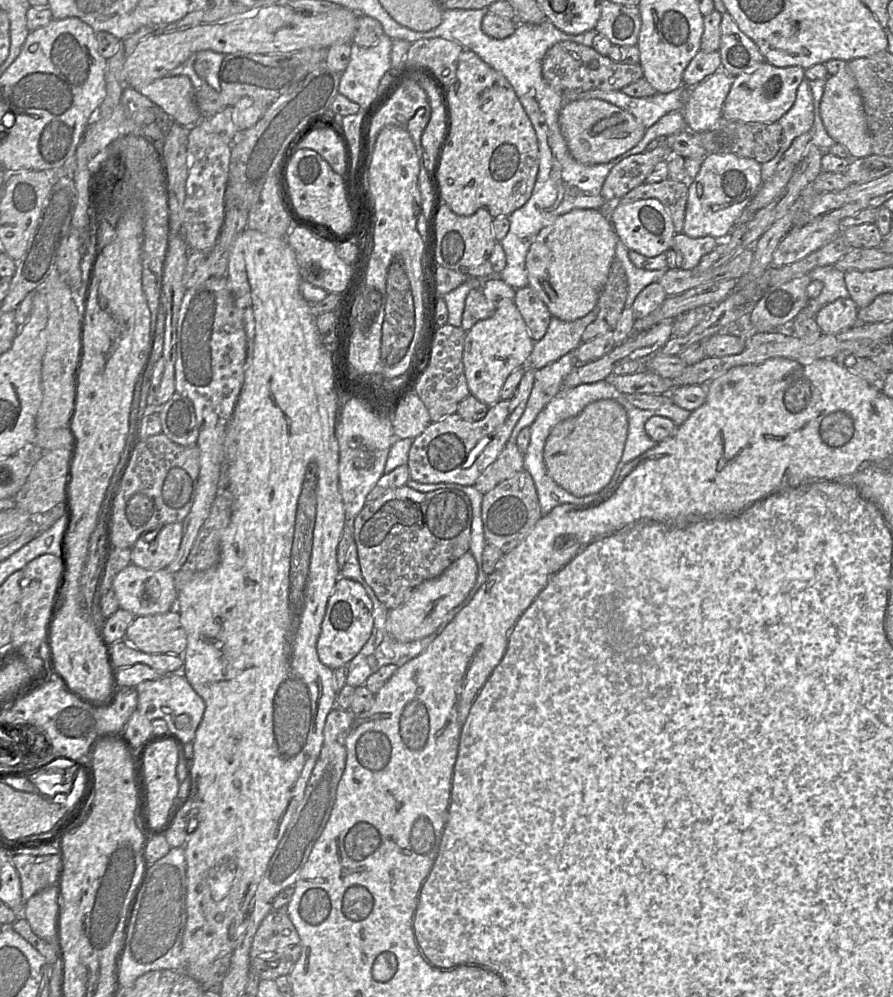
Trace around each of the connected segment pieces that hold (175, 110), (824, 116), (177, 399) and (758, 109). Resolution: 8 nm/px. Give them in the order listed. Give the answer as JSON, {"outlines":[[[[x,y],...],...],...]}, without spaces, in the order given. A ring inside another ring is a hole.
{"outlines":[[[[185,75],[164,76],[133,88],[184,127],[196,125],[202,119],[196,105],[192,82]]],[[[848,68],[827,77],[820,101],[820,116],[829,136],[836,143],[847,148],[851,157],[858,159],[873,154],[871,137],[863,109],[863,101],[857,87],[857,82]]],[[[175,392],[157,410],[161,420],[161,433],[181,446],[196,444],[199,436],[198,423],[189,398]]],[[[767,61],[749,72],[737,75],[724,101],[722,116],[747,123],[777,122],[794,104],[797,88],[804,77],[800,66],[776,67]]]]}

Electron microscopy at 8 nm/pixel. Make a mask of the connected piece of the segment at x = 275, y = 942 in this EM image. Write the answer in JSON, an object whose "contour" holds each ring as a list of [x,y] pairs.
{"contour":[[[284,909],[271,910],[260,923],[250,949],[250,967],[260,979],[275,980],[290,973],[301,954],[300,937]]]}

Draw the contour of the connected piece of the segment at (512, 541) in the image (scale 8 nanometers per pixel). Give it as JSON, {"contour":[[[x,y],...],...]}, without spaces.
{"contour":[[[525,469],[483,495],[482,522],[486,543],[503,553],[508,553],[520,544],[542,516],[536,485]]]}

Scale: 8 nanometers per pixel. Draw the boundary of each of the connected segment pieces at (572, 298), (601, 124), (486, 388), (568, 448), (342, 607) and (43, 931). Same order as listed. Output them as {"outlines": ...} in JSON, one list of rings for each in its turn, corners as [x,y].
{"outlines":[[[[573,209],[558,216],[553,223],[536,235],[526,255],[528,285],[532,287],[549,309],[552,317],[574,321],[587,315],[597,304],[615,259],[617,236],[608,215],[602,209]]],[[[601,99],[567,103],[559,114],[560,131],[575,160],[582,164],[608,163],[627,152],[643,138],[646,129],[628,111]]],[[[505,301],[496,308],[493,316],[478,321],[466,332],[463,348],[464,373],[470,394],[489,407],[496,404],[508,376],[516,369],[528,366],[533,345],[534,341],[514,301]]],[[[601,399],[587,405],[577,416],[566,419],[551,430],[544,448],[544,461],[551,478],[579,499],[596,501],[614,486],[619,474],[616,472],[628,435],[628,416],[623,405],[613,399]]],[[[339,577],[326,606],[317,641],[317,654],[322,664],[335,670],[360,652],[373,629],[373,604],[363,586],[352,579]]],[[[51,885],[33,896],[25,903],[22,915],[29,923],[32,931],[40,938],[59,948],[56,910],[59,887]]]]}

